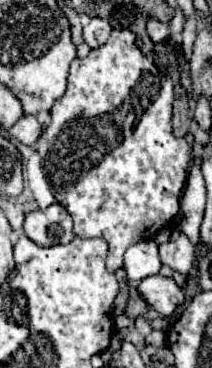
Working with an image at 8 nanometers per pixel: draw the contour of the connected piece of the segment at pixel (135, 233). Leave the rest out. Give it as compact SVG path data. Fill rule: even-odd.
M128 29L122 31L112 31L108 43L104 47L92 49L84 59L74 59L70 65L70 77L68 77L68 89L62 99L54 103L50 109L50 125L44 129L44 133L38 139L38 153L42 157L42 169L54 189L56 201L70 213L74 221L74 233L76 237L102 237L108 241L108 259L106 259L106 269L114 273L116 269L122 267L122 257L124 251L144 239L152 239L162 227L168 227L172 217L180 211L180 193L184 189L184 183L188 179L188 167L192 161L192 147L186 143L186 139L178 139L172 135L172 103L174 103L174 83L170 77L162 75L156 65L152 63L150 57L146 57L138 45L136 45L136 35ZM144 107L144 111L134 117L134 109Z

